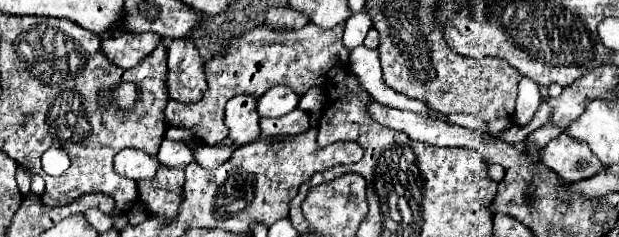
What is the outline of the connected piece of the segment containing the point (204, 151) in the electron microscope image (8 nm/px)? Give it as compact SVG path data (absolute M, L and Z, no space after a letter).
M216 144L214 148L212 146L204 146L204 148L196 150L196 158L198 158L200 166L214 168L214 166L220 166L226 160L230 160L230 156L232 156L232 152L236 148L238 148L236 144L232 144L232 146L220 146L220 144Z

